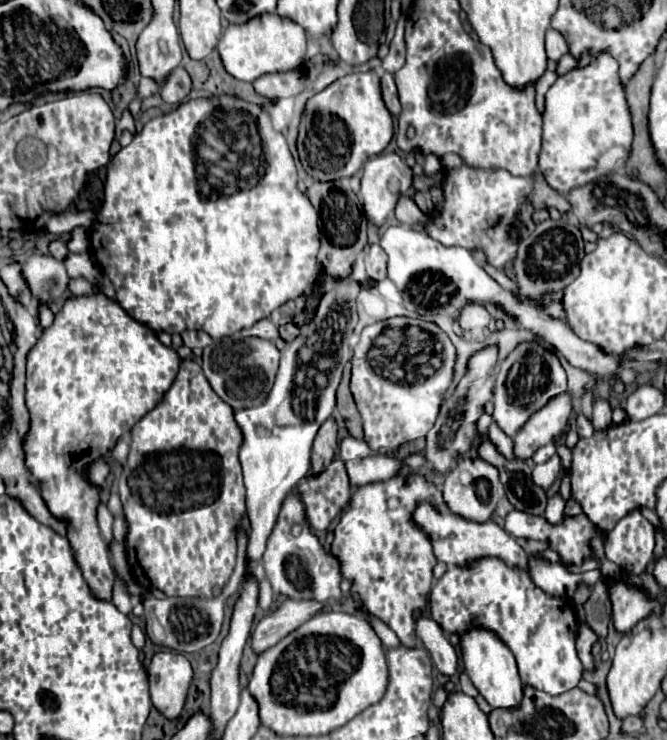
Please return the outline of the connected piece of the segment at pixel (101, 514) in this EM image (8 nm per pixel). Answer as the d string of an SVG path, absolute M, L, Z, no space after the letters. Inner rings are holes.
M104 502L98 504L96 518L98 518L98 526L100 526L100 532L102 532L102 538L104 538L106 542L110 542L110 540L112 540L112 518L114 518L114 516L110 514L110 510L106 508Z

